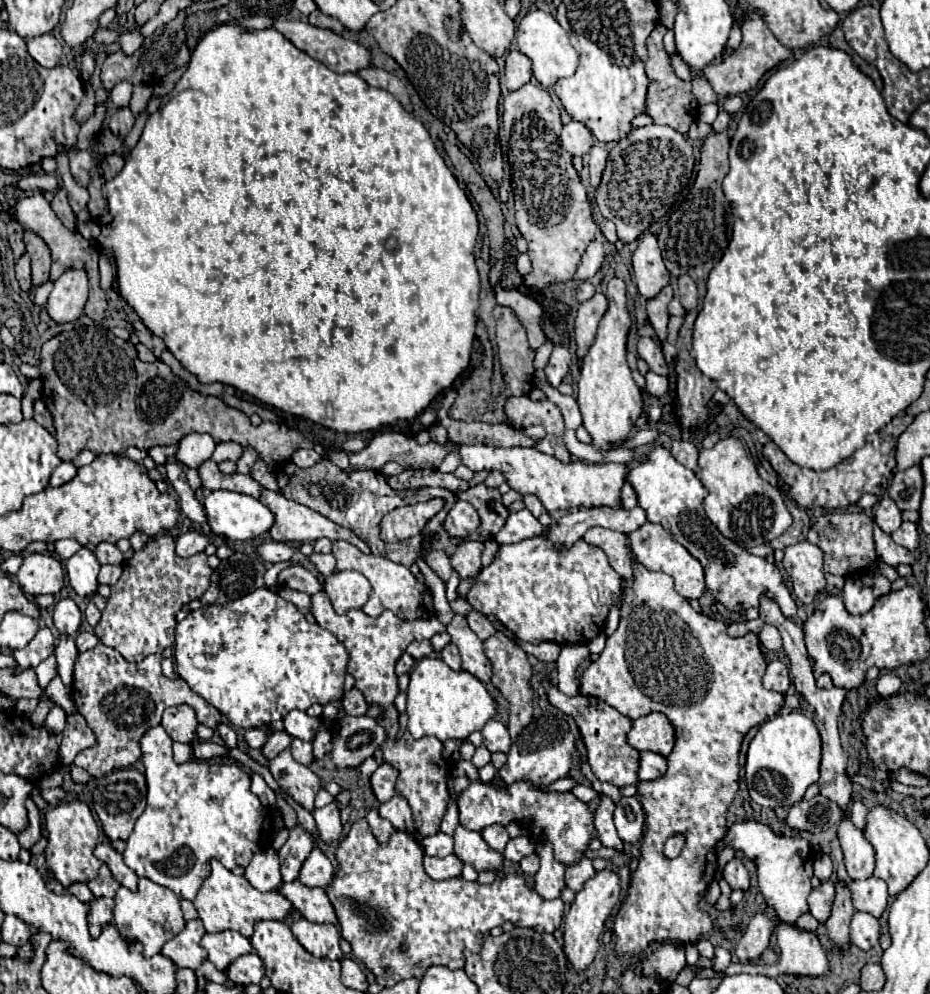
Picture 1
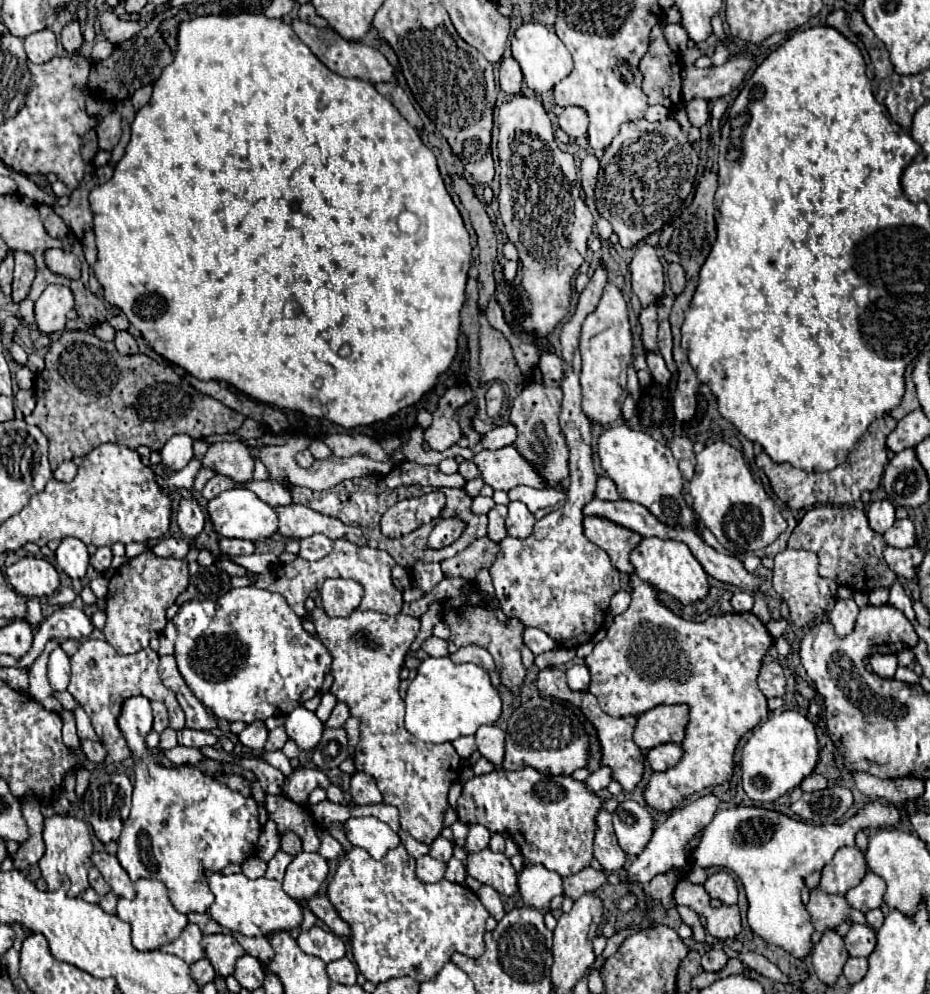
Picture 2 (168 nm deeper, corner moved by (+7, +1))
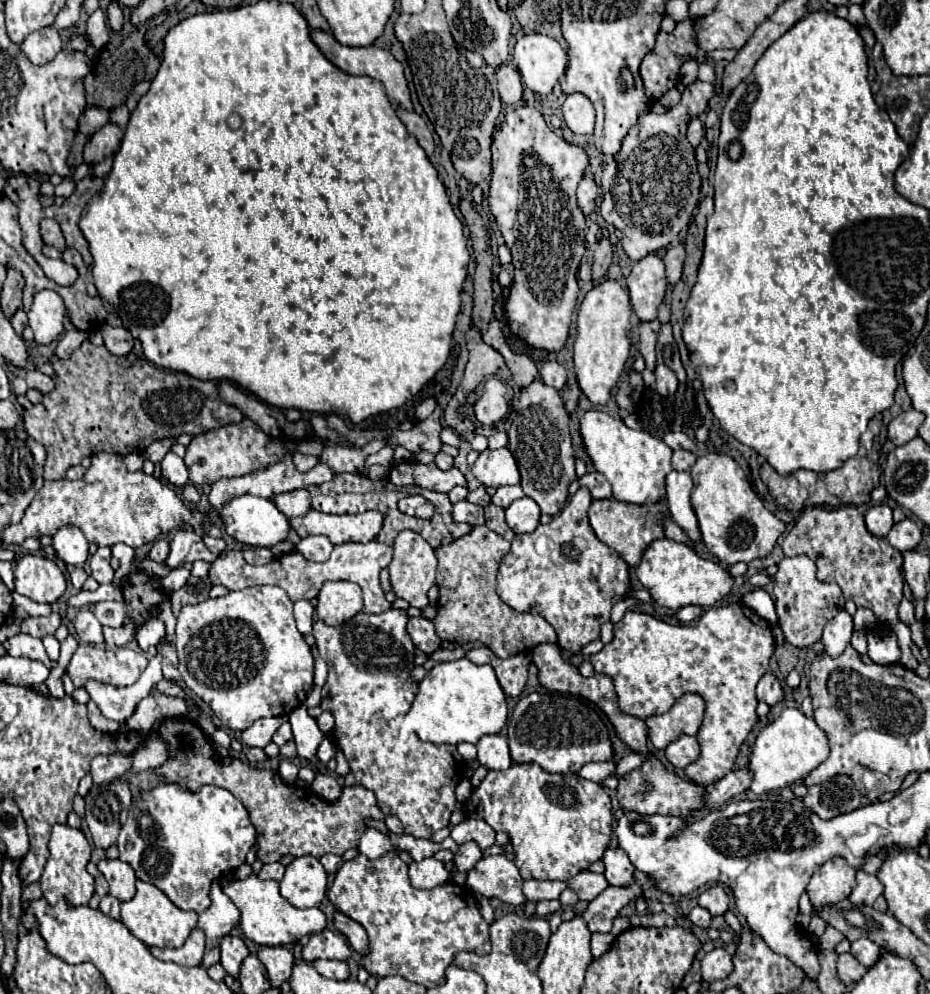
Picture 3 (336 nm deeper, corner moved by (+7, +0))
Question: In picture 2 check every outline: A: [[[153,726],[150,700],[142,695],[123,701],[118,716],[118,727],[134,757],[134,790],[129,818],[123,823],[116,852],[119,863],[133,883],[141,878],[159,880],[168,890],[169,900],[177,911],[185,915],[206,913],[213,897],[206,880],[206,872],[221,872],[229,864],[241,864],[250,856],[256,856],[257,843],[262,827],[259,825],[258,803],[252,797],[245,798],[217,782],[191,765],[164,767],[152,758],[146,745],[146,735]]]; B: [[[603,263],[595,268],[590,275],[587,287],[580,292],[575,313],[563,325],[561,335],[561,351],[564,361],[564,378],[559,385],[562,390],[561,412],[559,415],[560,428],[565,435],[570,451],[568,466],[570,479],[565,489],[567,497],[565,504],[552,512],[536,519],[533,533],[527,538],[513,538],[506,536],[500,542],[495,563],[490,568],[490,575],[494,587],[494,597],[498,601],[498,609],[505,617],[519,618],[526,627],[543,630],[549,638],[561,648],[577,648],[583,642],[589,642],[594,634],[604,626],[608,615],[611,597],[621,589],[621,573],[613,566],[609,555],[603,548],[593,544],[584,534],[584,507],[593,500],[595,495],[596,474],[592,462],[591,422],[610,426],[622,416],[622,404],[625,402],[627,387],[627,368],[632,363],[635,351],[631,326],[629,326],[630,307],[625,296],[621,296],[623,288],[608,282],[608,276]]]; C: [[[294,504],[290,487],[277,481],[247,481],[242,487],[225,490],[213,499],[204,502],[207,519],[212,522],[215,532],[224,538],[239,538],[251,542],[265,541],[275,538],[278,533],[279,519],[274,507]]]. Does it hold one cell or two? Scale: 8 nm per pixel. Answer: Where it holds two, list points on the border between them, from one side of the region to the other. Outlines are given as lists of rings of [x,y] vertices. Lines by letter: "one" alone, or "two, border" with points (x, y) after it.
A: one
B: two, border (608, 282), (595, 307), (582, 321), (578, 338), (581, 358), (581, 409), (591, 421)
C: two, border (242, 487), (248, 487), (263, 501), (273, 507)

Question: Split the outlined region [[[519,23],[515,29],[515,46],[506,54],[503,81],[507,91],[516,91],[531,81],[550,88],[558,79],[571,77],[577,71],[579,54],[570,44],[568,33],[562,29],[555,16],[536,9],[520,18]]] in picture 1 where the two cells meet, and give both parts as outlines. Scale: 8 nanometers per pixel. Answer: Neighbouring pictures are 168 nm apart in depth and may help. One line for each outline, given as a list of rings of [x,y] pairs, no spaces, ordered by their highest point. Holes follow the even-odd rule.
[[[536,9],[520,18],[519,23],[515,29],[515,46],[532,61],[532,74],[537,84],[550,88],[558,79],[571,77],[577,71],[579,54],[570,44],[568,33],[562,29],[555,16]]]
[[[512,46],[506,55],[506,72],[503,76],[503,81],[505,81],[507,91],[516,91],[526,83],[534,81],[532,61],[530,61],[529,57],[520,53],[516,46]]]

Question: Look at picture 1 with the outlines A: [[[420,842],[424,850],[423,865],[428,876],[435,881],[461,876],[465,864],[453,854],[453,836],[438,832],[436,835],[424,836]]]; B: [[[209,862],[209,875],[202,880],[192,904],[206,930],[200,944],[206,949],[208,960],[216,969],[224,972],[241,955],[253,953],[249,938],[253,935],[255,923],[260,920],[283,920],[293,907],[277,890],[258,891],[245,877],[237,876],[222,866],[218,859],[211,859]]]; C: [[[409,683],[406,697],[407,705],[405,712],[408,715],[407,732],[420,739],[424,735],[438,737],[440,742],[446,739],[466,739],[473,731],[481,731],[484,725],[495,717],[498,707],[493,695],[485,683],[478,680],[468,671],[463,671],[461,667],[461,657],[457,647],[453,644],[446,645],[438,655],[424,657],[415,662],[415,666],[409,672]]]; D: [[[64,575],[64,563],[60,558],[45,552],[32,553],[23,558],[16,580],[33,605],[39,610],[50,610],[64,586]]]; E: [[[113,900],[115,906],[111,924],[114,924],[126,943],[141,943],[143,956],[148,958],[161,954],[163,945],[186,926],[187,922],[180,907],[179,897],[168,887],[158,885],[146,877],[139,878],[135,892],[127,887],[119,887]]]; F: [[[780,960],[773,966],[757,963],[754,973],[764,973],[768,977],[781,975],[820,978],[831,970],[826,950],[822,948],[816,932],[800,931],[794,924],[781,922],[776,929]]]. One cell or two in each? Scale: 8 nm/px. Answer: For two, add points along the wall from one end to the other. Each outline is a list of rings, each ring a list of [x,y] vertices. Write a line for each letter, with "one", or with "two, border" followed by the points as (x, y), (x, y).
A: two, border (424, 854), (434, 856), (452, 854)
B: two, border (206, 933), (231, 929), (237, 930), (249, 937)
C: two, border (437, 655), (453, 670), (462, 670)
D: two, border (29, 596), (49, 594), (56, 597)
E: one
F: one

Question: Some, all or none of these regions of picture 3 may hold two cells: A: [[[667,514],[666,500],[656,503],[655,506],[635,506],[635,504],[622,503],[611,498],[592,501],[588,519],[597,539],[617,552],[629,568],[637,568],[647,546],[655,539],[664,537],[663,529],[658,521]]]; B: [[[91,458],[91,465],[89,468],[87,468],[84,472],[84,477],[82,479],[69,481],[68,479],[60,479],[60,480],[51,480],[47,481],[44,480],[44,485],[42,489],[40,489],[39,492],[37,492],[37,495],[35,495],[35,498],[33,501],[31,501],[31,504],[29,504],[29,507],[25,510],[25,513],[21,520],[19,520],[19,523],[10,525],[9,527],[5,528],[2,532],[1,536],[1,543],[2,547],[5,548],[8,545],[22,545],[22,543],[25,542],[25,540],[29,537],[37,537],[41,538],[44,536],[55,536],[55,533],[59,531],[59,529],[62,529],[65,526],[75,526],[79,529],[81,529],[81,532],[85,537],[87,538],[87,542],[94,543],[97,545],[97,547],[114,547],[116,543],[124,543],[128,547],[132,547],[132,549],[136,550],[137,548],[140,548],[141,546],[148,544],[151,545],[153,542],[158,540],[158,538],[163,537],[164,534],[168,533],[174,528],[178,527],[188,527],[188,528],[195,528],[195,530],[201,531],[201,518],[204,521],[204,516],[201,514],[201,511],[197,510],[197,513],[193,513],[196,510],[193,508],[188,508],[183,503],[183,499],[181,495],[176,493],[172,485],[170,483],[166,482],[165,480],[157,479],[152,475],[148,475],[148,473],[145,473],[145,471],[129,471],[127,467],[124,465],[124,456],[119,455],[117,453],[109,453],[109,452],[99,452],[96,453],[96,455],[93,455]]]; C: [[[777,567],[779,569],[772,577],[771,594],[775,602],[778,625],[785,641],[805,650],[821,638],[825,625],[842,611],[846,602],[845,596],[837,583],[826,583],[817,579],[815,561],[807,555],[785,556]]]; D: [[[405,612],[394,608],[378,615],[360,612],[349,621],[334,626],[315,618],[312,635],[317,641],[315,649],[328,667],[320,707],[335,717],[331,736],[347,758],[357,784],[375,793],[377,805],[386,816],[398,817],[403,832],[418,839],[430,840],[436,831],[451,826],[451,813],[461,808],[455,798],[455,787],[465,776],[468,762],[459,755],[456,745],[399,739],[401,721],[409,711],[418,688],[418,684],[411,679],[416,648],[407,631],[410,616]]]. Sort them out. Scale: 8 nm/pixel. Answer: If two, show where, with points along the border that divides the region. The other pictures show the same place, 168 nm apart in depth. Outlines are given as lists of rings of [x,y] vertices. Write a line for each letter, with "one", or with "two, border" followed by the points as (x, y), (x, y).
A: one
B: one
C: one
D: one

